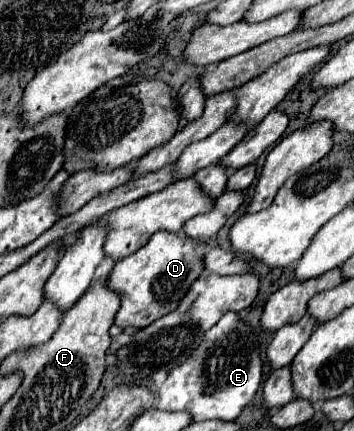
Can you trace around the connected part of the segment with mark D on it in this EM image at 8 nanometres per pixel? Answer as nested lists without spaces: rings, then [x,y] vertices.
[[[159,231],[139,251],[131,253],[123,261],[117,261],[107,277],[107,287],[121,299],[121,307],[115,315],[115,325],[121,329],[143,329],[155,319],[173,311],[179,299],[187,293],[189,285],[203,271],[199,245],[201,241],[193,241],[185,235]]]

